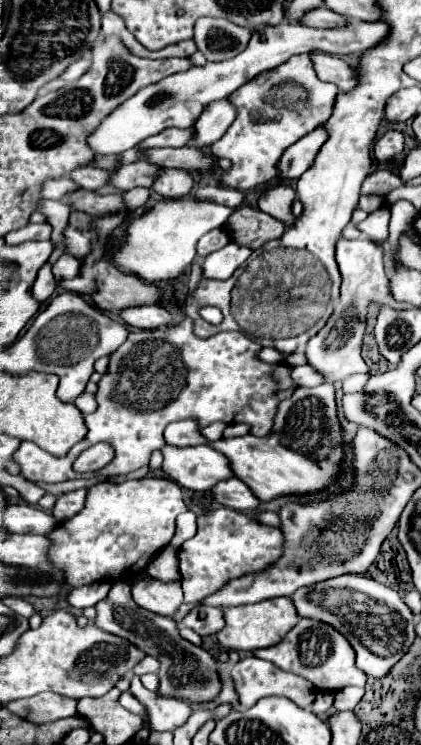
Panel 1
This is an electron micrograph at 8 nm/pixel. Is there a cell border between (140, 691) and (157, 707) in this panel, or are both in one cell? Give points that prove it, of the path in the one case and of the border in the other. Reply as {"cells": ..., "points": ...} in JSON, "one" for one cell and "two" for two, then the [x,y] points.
{"cells":"one","points":[[148,700]]}

